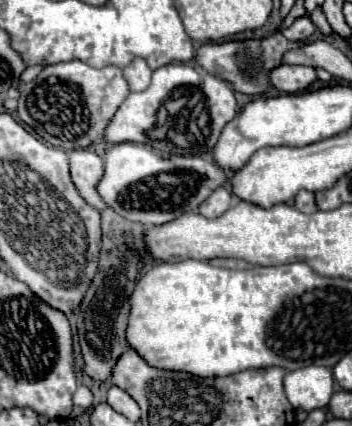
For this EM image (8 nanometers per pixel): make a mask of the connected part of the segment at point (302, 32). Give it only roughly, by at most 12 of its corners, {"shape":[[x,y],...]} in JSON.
{"shape":[[298,18],[282,32],[288,40],[304,42],[310,36],[310,18]]}

